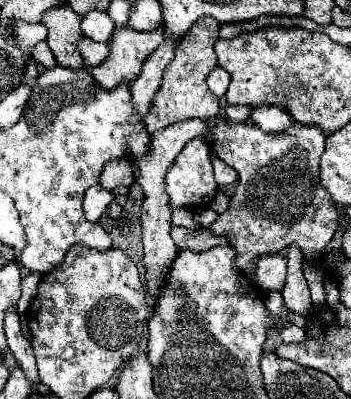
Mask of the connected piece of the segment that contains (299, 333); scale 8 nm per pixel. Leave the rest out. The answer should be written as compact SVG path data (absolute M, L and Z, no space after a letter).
M285 324L281 330L279 330L279 336L283 342L291 344L291 342L303 342L305 340L305 330L299 328L297 324Z

